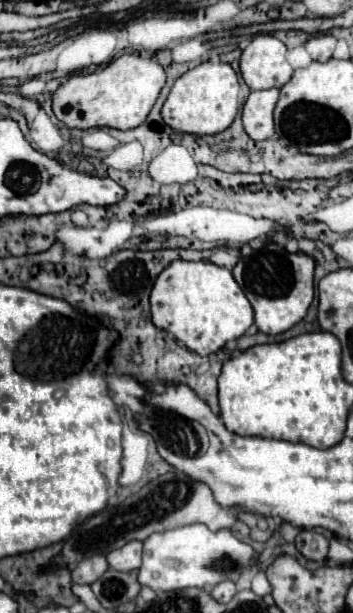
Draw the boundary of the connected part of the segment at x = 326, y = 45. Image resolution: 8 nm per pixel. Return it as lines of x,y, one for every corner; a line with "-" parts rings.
319,34
305,42
305,50
311,54
313,60
327,62
335,50
335,44
337,44
337,38
333,38
331,34

